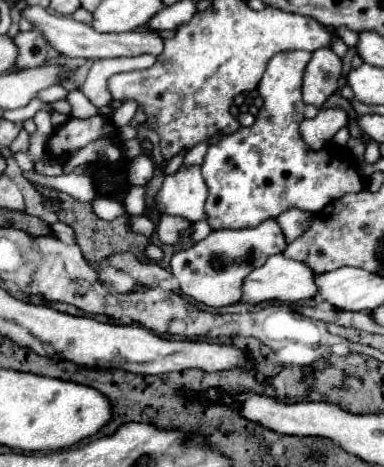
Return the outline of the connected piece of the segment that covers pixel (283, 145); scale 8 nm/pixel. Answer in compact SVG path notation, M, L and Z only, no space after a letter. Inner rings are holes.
M294 50L294 52L280 52L270 62L268 68L258 84L258 92L264 98L264 108L256 116L256 124L250 128L240 128L238 132L224 136L220 142L210 144L204 164L202 164L202 176L208 186L208 198L204 204L206 210L206 222L212 230L220 228L252 228L268 218L278 218L282 212L290 208L298 208L304 212L320 212L328 202L342 198L350 192L360 192L364 188L364 182L360 178L360 172L356 164L352 164L350 158L346 158L340 150L310 150L304 140L300 138L298 124L304 118L304 102L300 94L304 68L310 60L310 52Z

